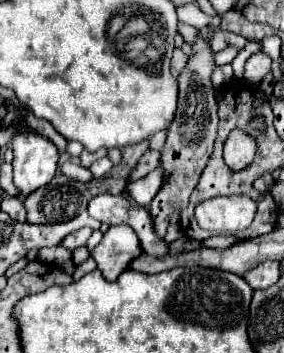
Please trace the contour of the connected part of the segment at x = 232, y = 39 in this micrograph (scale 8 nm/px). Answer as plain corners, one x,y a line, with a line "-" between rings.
218,30
218,32
212,34
212,38
210,38
210,48
212,48
212,52
220,52
220,50
226,48
226,46
242,48
244,44
246,44
246,38
236,36
236,34
230,34
230,32
224,32
224,30

